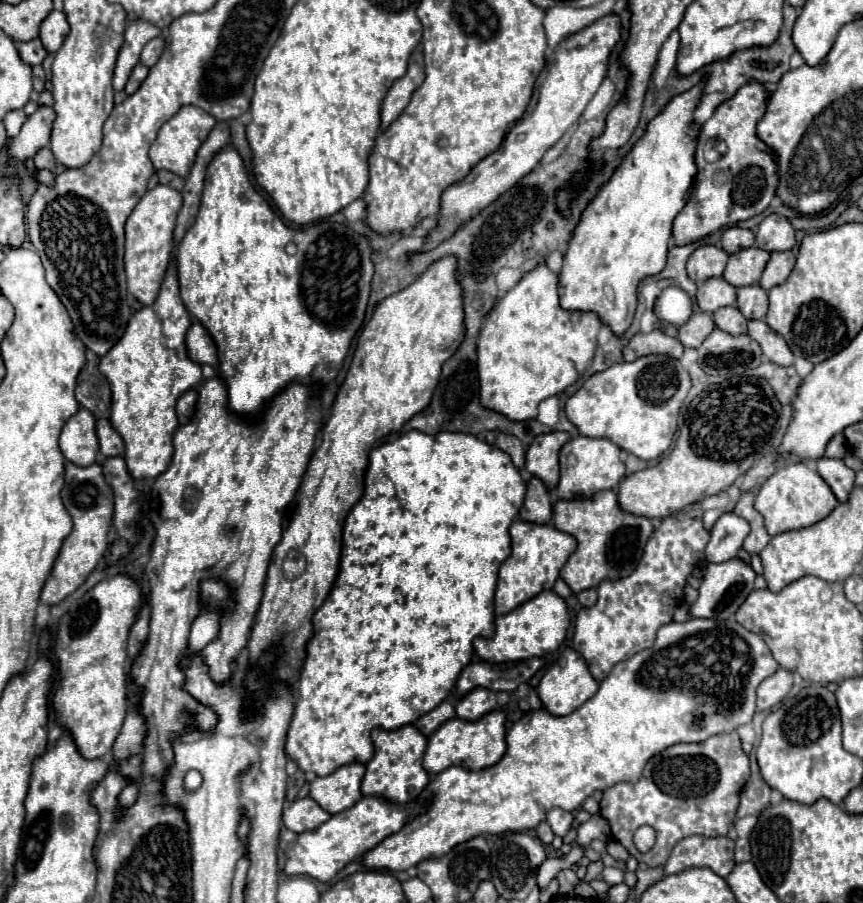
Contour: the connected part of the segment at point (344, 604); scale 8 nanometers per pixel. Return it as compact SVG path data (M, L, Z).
M407 431L397 441L383 443L381 447L375 447L369 453L369 467L367 467L367 473L365 473L365 495L351 509L351 513L345 519L345 527L343 527L343 551L341 551L341 569L339 569L339 575L335 579L335 585L333 585L329 597L325 599L325 603L313 615L313 639L307 643L307 657L305 657L305 663L303 663L303 669L301 669L301 677L299 677L299 699L297 699L295 715L293 715L289 733L287 733L285 753L297 761L297 765L299 765L301 771L313 771L315 775L329 775L337 767L343 767L343 765L349 765L349 763L367 763L373 757L373 753L375 753L373 751L373 741L371 741L371 731L375 727L381 727L381 729L399 729L399 727L403 727L407 723L415 723L421 715L425 715L427 711L431 711L433 707L437 707L441 701L447 699L447 695L453 691L453 683L457 683L457 675L471 661L473 639L475 637L491 637L493 635L493 623L495 623L493 599L497 583L497 571L499 571L499 565L509 557L509 523L513 523L513 519L517 517L517 511L521 509L523 501L525 501L525 481L523 481L521 473L517 471L517 467L513 467L513 461L509 459L509 455L505 455L505 451L497 451L497 447L493 447L487 441L481 441L481 439L477 439L475 435L469 435L469 433L449 433L449 431L443 431L443 433L437 433L437 435L427 435L423 431Z

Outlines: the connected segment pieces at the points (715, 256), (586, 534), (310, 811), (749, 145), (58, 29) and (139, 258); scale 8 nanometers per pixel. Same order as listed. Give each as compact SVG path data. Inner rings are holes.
M701 245L687 261L687 273L693 281L705 281L709 277L719 277L725 271L729 253L715 245Z
M613 489L597 491L589 499L559 499L553 505L553 521L559 531L569 533L577 539L575 553L561 569L561 577L573 593L597 587L603 579L627 577L641 559L643 547L653 533L653 525L647 517L639 517L621 509L617 493Z
M311 797L295 801L291 807L283 811L283 823L287 829L295 833L317 829L321 823L325 823L331 817L329 811L325 811L317 801Z
M745 83L745 87L741 87L741 91L737 91L733 99L721 103L715 109L713 117L703 123L695 153L699 167L697 183L687 205L673 221L673 237L677 245L703 239L723 225L735 225L743 219L751 219L769 207L779 185L777 157L773 149L767 143L761 143L755 133L755 125L765 115L769 97L771 93L767 91L767 87L761 87L761 83ZM709 137L721 137L729 147L727 155L717 163L707 163L703 159L703 141Z
M51 11L45 21L41 23L41 41L49 53L55 53L61 43L65 41L65 35L69 33L69 23L65 23L63 11Z
M157 185L149 189L133 213L127 219L125 233L127 233L127 245L125 245L125 273L127 273L127 289L129 293L141 301L143 305L149 305L155 301L167 263L173 249L173 231L175 231L175 217L181 207L181 193L175 191L169 185Z

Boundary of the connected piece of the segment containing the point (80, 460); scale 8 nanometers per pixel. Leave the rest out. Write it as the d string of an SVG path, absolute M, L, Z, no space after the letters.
M79 409L61 429L59 437L61 453L67 461L81 467L93 465L97 461L99 443L95 435L95 417L87 409Z

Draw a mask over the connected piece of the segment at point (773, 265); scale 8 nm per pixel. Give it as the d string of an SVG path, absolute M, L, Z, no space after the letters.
M773 251L759 285L767 291L775 285L781 285L789 277L789 273L793 271L793 265L795 265L795 253L793 251Z

